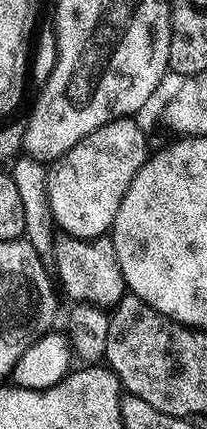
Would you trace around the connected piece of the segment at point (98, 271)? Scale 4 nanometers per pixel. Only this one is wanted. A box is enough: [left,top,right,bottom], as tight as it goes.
[51,234,127,310]

